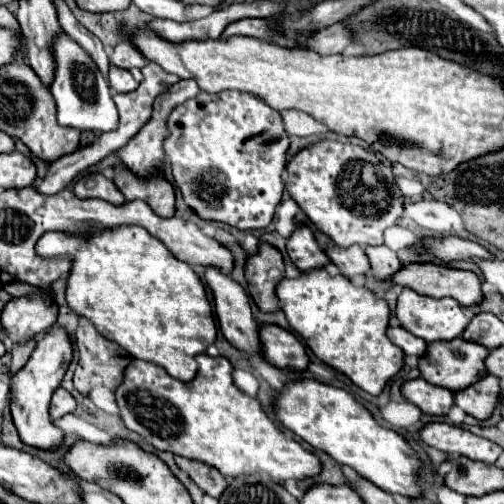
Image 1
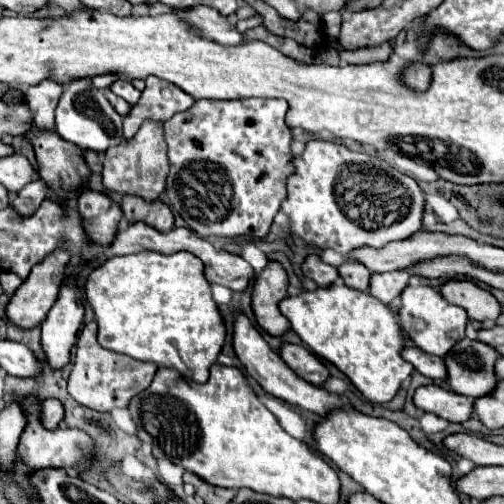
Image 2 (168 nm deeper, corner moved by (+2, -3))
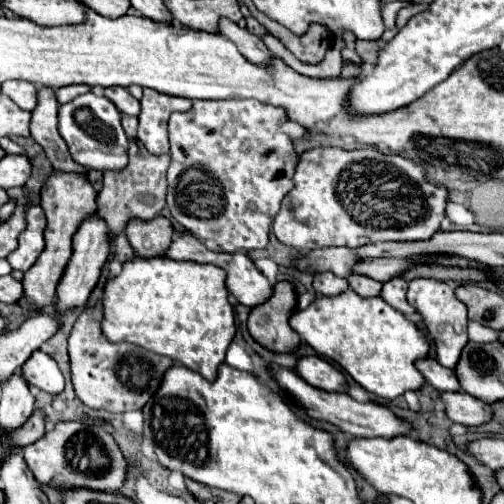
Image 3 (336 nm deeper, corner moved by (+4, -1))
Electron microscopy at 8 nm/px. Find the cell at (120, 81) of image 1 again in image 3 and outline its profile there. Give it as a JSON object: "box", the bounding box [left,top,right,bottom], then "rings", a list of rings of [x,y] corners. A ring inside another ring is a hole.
{"box":[103,86,139,116],"rings":[[[109,86],[109,88],[105,88],[103,94],[105,94],[121,112],[131,114],[131,116],[137,116],[137,114],[139,114],[139,100],[137,100],[135,96],[131,96],[131,94],[127,92],[127,88],[123,88],[123,86]]]}

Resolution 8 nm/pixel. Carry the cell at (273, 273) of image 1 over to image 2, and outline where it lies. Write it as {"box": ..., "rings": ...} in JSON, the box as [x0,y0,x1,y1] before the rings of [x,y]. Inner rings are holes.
{"box":[253,262,291,336],"rings":[[[269,262],[253,286],[253,314],[257,324],[271,336],[283,336],[291,326],[279,312],[279,302],[287,296],[287,274],[279,262]]]}

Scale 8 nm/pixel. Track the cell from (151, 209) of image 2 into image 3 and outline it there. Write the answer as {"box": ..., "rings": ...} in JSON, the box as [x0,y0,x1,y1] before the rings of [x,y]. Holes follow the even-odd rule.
{"box":[125,216,173,256],"rings":[[[155,216],[153,220],[133,218],[129,220],[125,234],[137,256],[161,256],[161,252],[165,252],[165,244],[173,238],[173,226],[165,216]]]}

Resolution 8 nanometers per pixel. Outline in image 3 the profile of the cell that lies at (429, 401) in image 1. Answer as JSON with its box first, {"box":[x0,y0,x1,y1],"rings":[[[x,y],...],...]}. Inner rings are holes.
{"box":[439,392,493,426],"rings":[[[439,392],[441,402],[445,404],[445,414],[463,426],[479,426],[491,420],[493,408],[467,392]]]}

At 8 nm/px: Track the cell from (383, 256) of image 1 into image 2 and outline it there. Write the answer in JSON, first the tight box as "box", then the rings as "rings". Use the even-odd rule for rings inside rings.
{"box":[369,270,411,304],"rings":[[[395,270],[395,272],[387,272],[387,274],[373,274],[369,292],[375,298],[379,298],[383,304],[391,304],[395,298],[401,296],[409,278],[411,278],[411,274],[407,270]]]}

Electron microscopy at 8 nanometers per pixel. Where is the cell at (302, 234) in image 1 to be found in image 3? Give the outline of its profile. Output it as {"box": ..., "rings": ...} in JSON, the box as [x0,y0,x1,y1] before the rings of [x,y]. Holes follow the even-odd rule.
{"box":[313,272,349,296],"rings":[[[317,272],[313,276],[313,288],[317,292],[321,292],[323,296],[337,296],[337,294],[345,292],[349,286],[347,286],[345,278],[333,276],[333,272]]]}

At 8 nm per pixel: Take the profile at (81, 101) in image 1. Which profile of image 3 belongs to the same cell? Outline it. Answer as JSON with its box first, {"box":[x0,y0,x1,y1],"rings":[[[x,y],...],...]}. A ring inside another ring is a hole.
{"box":[59,92,129,170],"rings":[[[93,92],[81,94],[75,100],[59,106],[59,134],[67,142],[73,160],[85,168],[95,170],[121,170],[127,164],[129,138],[123,132],[119,110],[105,96]]]}

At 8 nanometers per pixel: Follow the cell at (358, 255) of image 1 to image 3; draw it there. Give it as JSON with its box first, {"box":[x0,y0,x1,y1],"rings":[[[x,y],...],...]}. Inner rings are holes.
{"box":[347,274,381,298],"rings":[[[351,274],[349,278],[347,278],[347,282],[349,282],[349,288],[351,290],[355,290],[357,294],[361,294],[361,296],[365,296],[365,298],[369,298],[369,296],[379,296],[379,292],[381,292],[381,282],[377,282],[377,280],[373,280],[373,278],[369,278],[369,276],[363,276],[363,274]]]}

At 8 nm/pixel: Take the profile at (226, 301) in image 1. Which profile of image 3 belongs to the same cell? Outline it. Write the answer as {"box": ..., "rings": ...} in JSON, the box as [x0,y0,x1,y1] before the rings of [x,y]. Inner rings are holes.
{"box":[269,368,403,438],"rings":[[[269,368],[269,372],[271,372],[273,380],[283,390],[287,390],[305,408],[307,416],[313,420],[329,422],[329,424],[341,428],[343,432],[349,432],[351,436],[363,436],[363,438],[373,438],[373,436],[393,438],[393,436],[403,434],[403,422],[387,406],[379,406],[373,402],[357,402],[349,394],[319,390],[319,388],[311,386],[309,382],[305,382],[295,370],[289,370],[289,368]]]}

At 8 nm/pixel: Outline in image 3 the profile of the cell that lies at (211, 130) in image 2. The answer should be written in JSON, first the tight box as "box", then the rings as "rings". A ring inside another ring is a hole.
{"box":[167,100,297,252],"rings":[[[195,100],[187,112],[169,118],[171,166],[167,170],[167,206],[171,216],[199,240],[215,240],[223,252],[265,248],[279,212],[281,200],[293,188],[297,152],[293,140],[283,132],[287,112],[259,100]]]}

